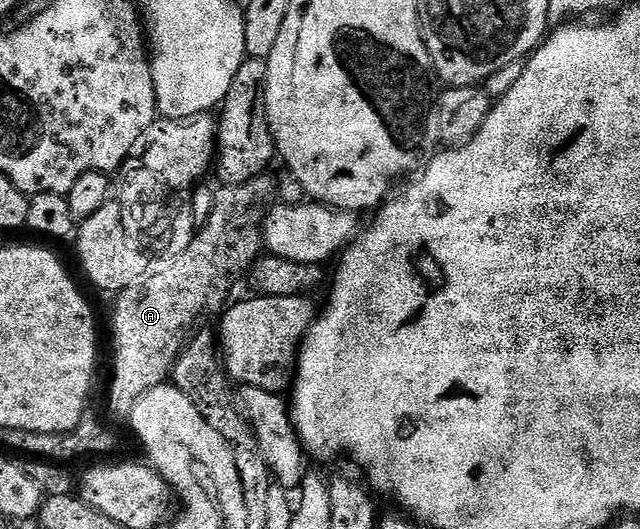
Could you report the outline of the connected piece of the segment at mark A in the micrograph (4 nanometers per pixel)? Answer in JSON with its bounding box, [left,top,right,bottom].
[111,174,275,415]

